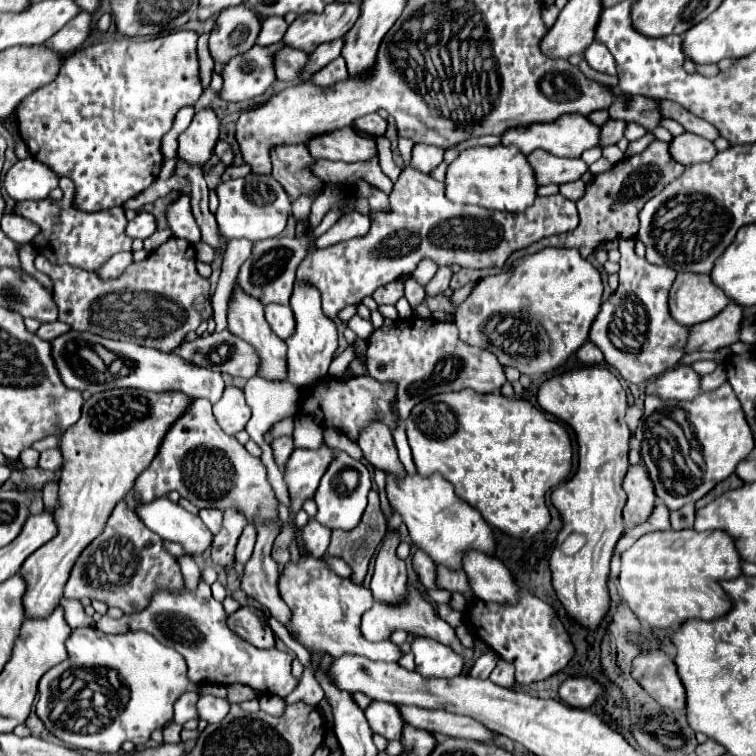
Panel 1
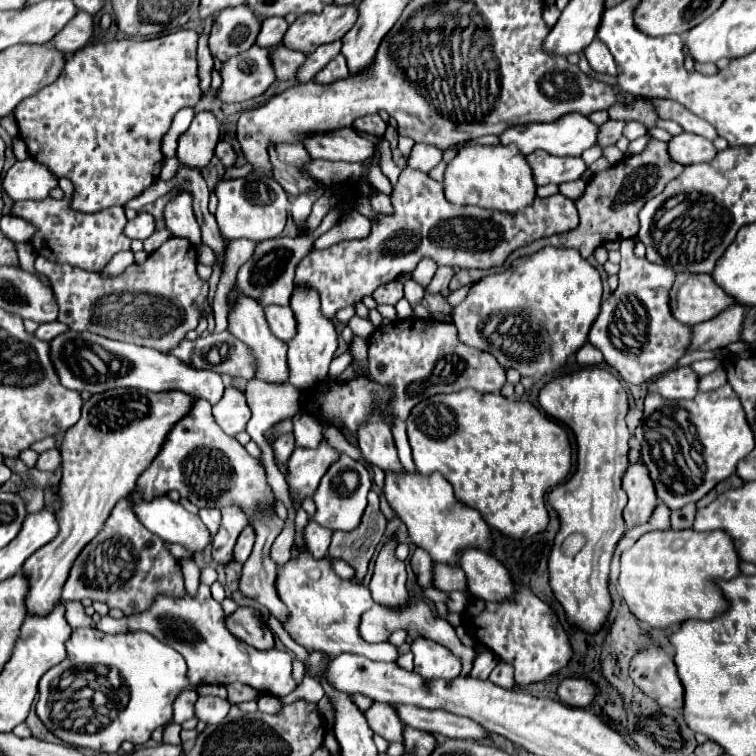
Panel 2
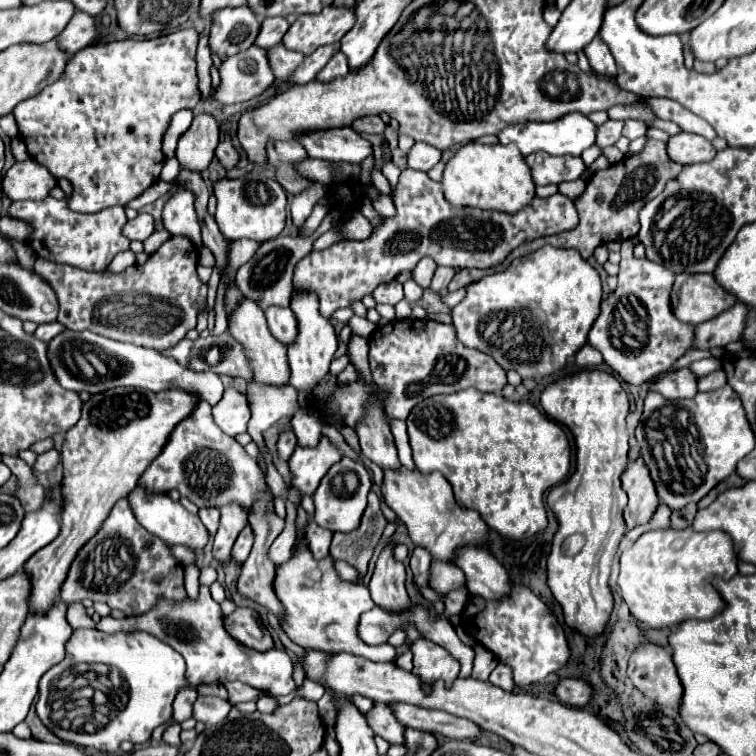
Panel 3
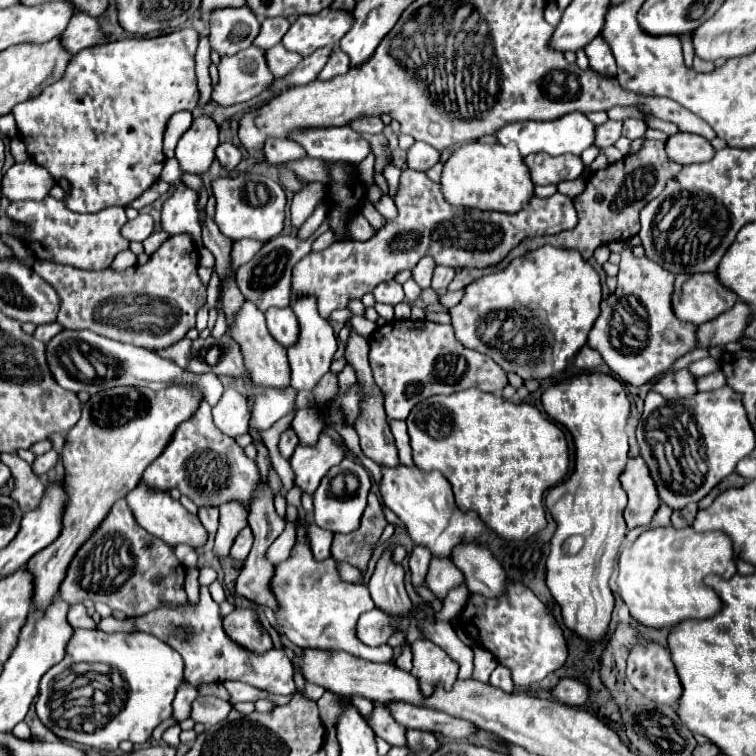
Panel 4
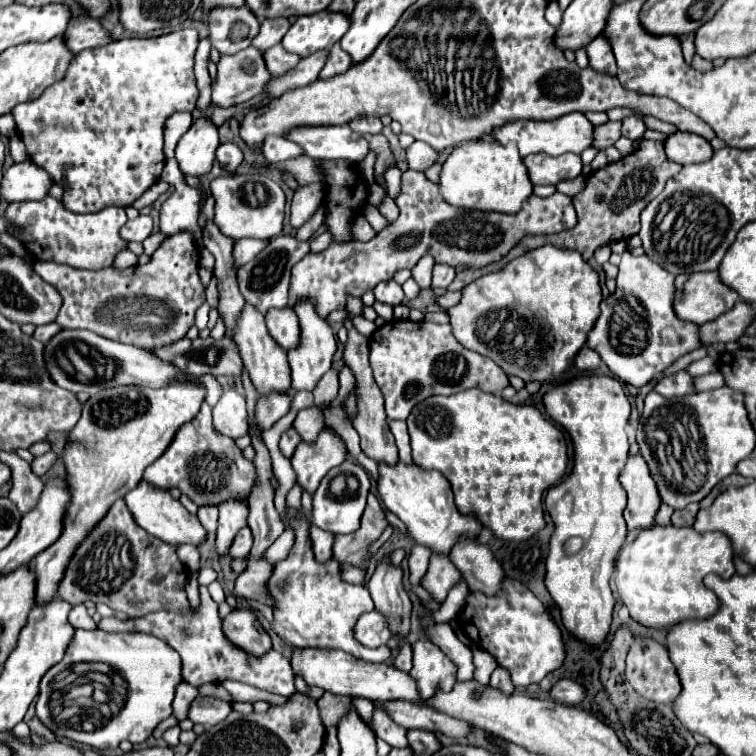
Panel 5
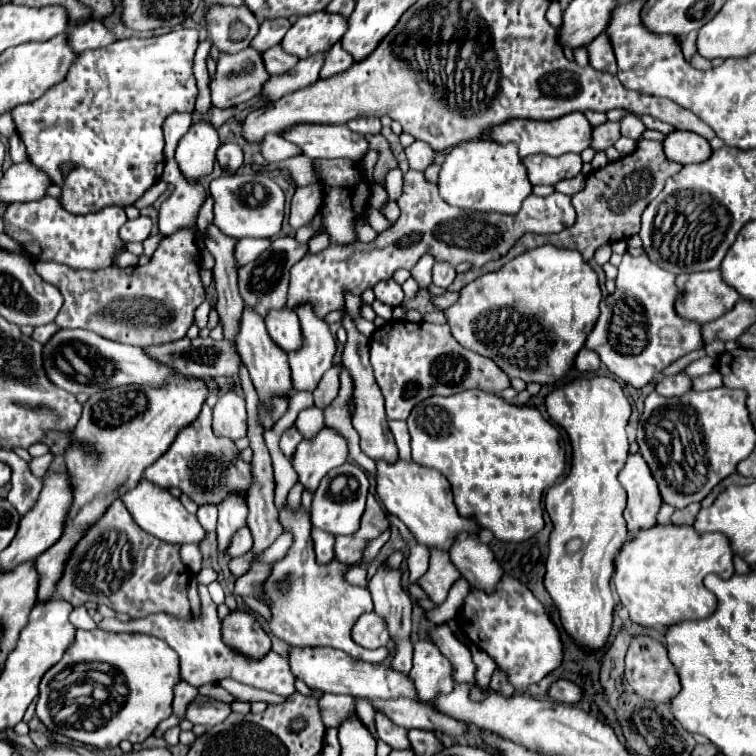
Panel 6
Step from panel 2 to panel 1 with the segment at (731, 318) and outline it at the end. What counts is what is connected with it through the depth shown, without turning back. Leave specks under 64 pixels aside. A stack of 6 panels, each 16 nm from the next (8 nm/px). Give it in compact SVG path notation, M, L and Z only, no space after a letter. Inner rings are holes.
M730 304L730 308L724 308L718 316L692 326L686 352L694 352L694 350L714 352L718 348L738 342L742 314L744 308L740 304Z

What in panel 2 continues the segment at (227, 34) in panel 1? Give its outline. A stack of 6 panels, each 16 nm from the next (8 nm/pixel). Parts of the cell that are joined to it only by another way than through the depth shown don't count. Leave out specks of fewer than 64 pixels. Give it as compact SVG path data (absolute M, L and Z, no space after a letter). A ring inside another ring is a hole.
M248 6L224 8L214 16L210 32L210 50L224 62L248 50L260 32L260 22Z

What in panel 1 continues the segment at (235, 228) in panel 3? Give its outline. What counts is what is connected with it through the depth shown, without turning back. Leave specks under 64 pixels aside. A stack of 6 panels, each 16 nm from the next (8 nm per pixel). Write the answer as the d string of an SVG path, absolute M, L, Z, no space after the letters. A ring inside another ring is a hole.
M248 174L244 178L220 182L216 186L216 196L218 196L218 210L216 210L216 222L220 228L220 234L226 240L234 238L246 238L246 240L266 240L266 238L276 238L288 220L288 210L290 210L290 198L276 182L272 176L258 176L258 174Z

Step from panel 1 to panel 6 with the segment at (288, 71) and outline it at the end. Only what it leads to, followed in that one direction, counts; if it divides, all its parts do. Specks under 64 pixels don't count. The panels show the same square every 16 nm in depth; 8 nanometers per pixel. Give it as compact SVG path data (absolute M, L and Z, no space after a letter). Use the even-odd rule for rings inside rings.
M274 46L274 48L270 48L268 52L262 52L262 54L264 54L264 66L268 68L268 74L270 74L270 76L284 74L284 72L288 72L290 68L294 68L296 62L298 62L296 56L286 54L280 46Z

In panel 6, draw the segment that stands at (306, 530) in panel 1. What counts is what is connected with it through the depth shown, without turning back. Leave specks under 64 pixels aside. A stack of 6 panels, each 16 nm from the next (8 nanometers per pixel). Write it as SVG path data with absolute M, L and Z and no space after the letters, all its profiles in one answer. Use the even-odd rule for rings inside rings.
M312 528L312 540L316 558L320 564L328 564L334 560L334 536L328 532L322 532L318 528Z

